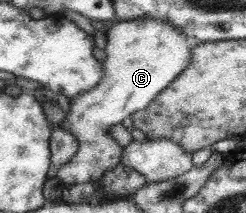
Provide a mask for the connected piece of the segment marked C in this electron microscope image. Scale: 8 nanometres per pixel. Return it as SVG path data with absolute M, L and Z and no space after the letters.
M155 18L114 22L105 31L105 38L103 77L92 89L71 99L69 111L65 113L64 127L76 138L78 147L54 177L63 185L95 183L107 170L120 164L122 147L107 133L109 126L119 124L123 118L150 104L189 64L191 49L197 44L169 22Z

